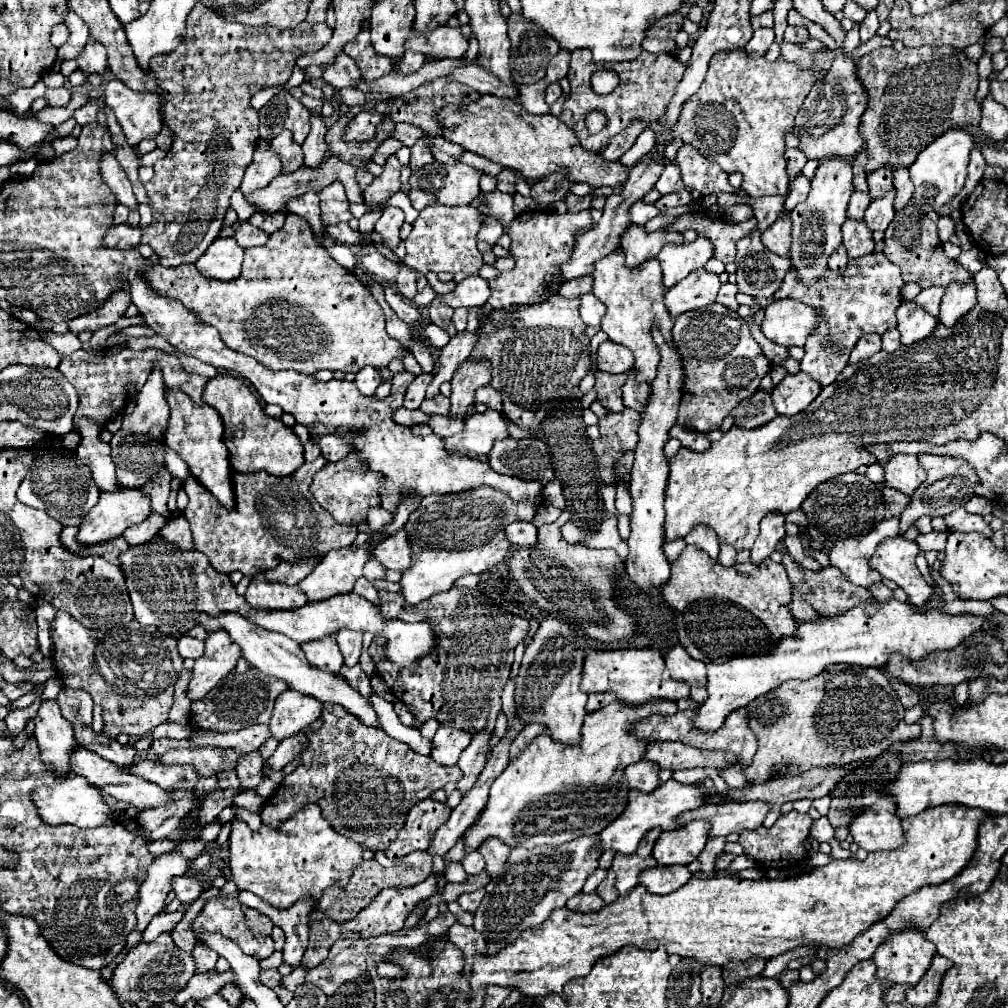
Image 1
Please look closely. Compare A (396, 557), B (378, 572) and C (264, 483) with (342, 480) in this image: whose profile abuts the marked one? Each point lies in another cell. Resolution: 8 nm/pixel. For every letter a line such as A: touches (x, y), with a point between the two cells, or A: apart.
A: apart
B: apart
C: touches (322, 505)

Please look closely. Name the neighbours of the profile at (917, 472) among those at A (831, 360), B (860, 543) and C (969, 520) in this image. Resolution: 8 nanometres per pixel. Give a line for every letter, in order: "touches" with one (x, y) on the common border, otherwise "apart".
A: apart
B: apart
C: apart

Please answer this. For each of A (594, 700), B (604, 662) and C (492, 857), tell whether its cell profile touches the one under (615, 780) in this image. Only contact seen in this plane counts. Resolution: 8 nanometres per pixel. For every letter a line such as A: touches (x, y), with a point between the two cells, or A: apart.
A: touches (602, 707)
B: touches (645, 701)
C: touches (497, 839)

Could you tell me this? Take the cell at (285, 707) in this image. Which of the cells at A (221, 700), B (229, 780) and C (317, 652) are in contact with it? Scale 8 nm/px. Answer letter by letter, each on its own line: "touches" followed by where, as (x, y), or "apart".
A: touches (274, 704)
B: apart
C: apart

